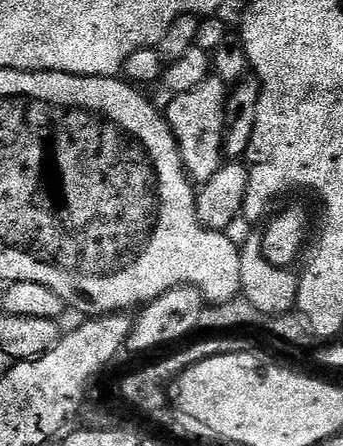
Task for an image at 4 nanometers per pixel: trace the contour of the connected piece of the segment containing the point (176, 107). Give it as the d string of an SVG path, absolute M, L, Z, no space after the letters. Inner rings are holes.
M210 74L207 81L202 81L195 89L179 93L168 101L167 118L169 128L181 150L181 160L185 171L194 184L200 185L211 181L223 165L223 113L227 85L219 76Z

